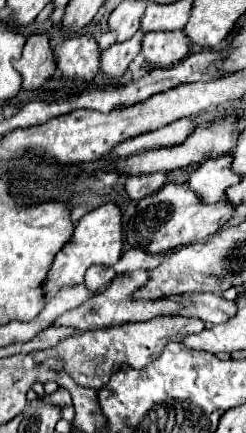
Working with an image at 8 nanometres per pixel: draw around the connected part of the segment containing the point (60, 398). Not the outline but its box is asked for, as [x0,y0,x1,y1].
[43,387,71,407]

